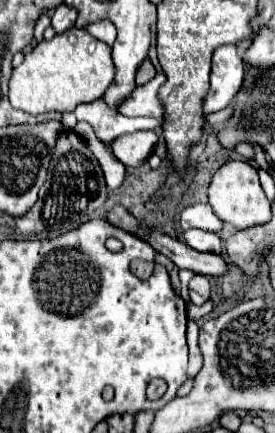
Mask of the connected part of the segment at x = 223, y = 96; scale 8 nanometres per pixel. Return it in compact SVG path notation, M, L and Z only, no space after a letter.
M236 45L218 47L212 55L210 91L204 99L204 113L214 113L230 105L238 87L242 87L244 63L238 55Z

